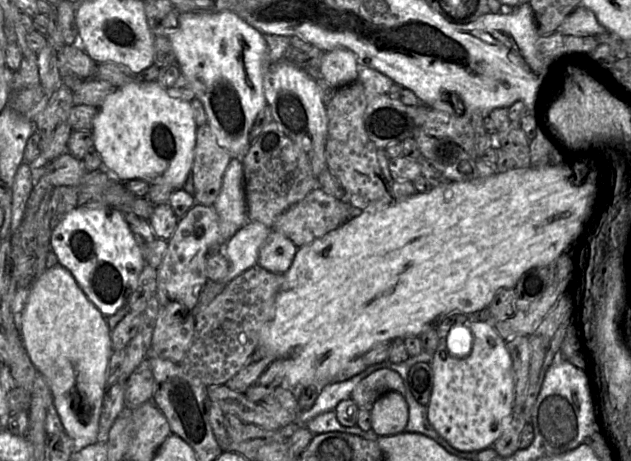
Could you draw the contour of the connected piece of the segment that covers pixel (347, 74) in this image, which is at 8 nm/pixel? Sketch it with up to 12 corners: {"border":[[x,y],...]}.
{"border":[[346,48],[325,51],[320,70],[336,88],[357,81],[359,67]]}

